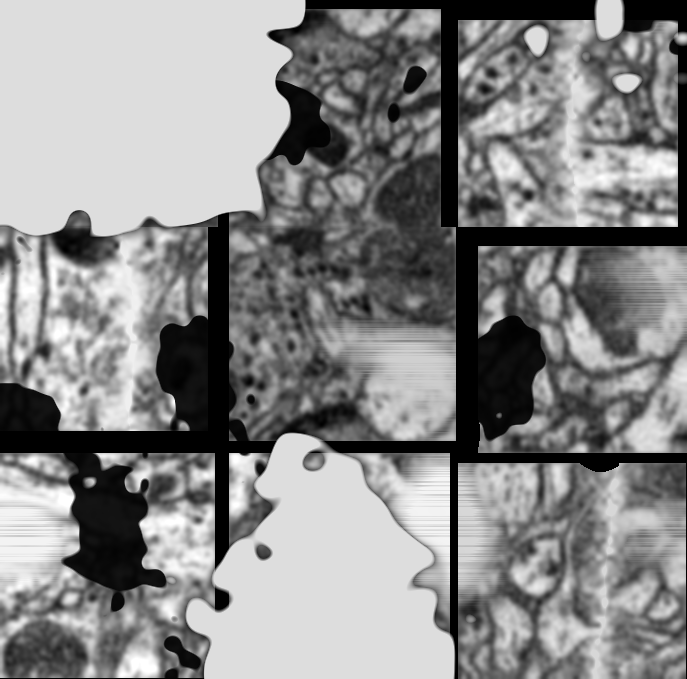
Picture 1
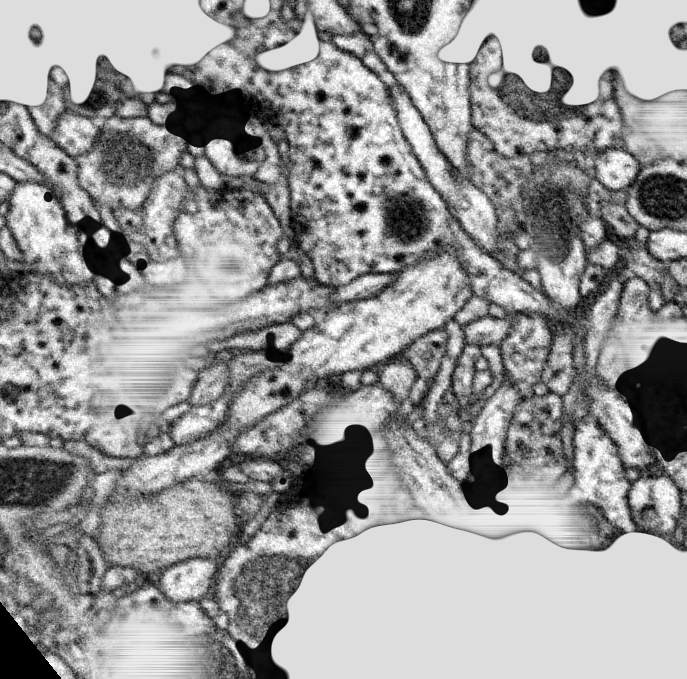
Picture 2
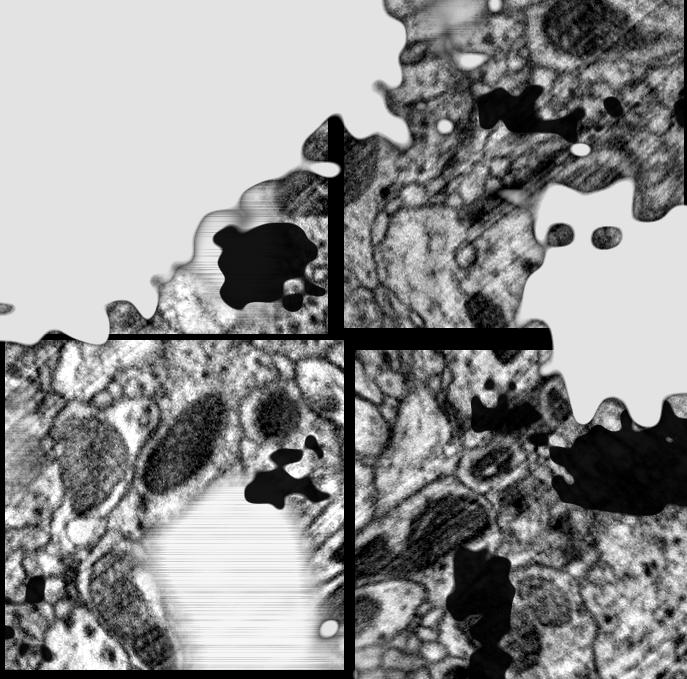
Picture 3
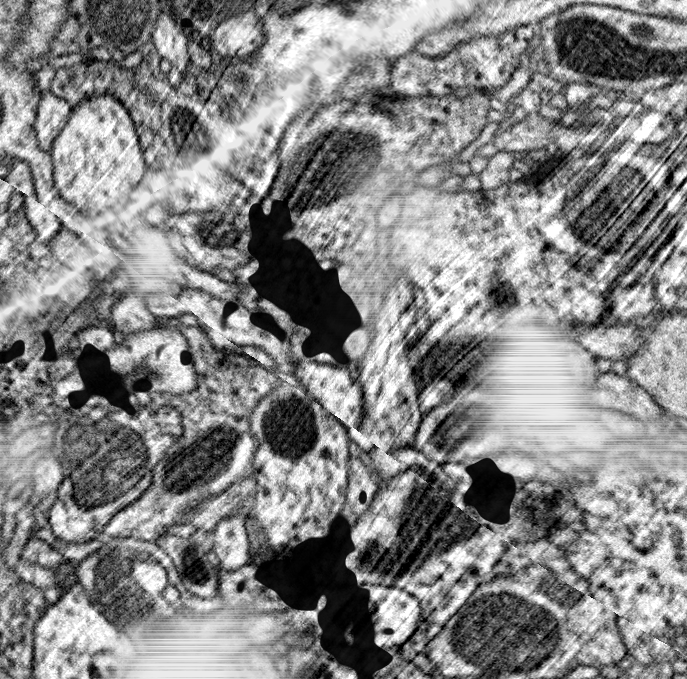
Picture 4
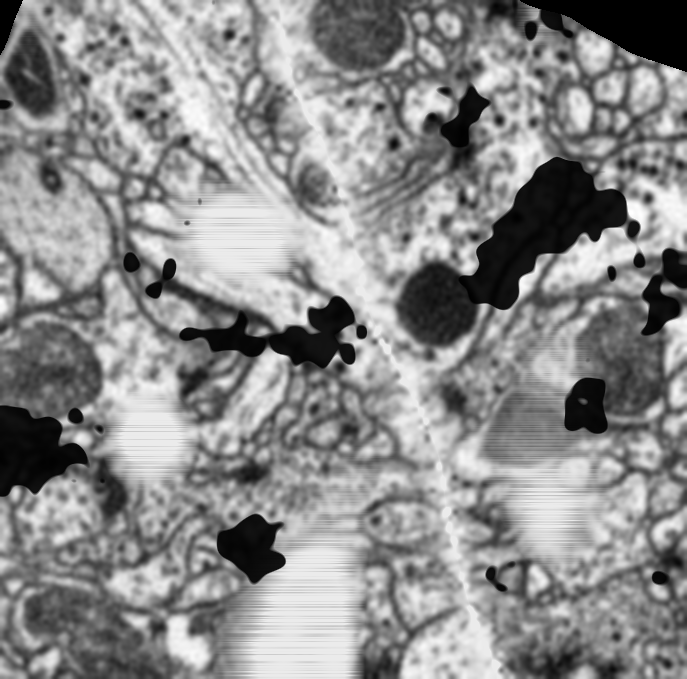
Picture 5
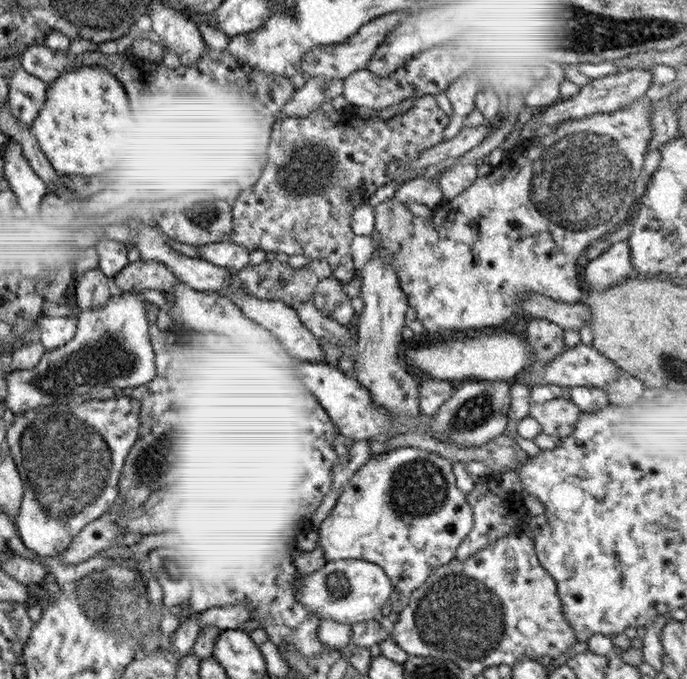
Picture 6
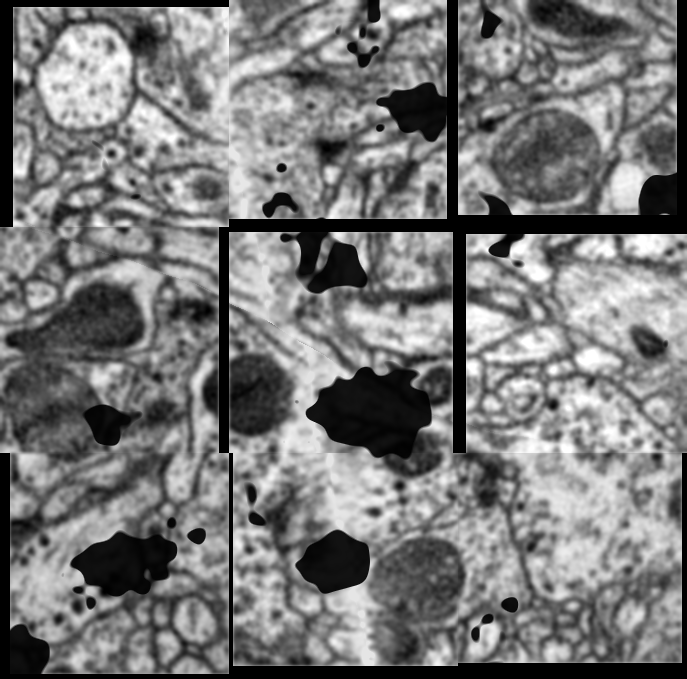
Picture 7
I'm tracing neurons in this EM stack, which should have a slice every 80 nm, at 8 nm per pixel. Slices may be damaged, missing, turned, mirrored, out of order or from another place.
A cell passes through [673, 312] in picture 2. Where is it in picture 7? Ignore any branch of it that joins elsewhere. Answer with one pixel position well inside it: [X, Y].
[155, 140]

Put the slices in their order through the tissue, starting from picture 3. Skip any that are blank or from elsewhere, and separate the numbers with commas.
3, 4, 6, 7, 5, 1, 2

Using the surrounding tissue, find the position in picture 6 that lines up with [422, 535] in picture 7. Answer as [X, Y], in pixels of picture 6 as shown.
[447, 573]

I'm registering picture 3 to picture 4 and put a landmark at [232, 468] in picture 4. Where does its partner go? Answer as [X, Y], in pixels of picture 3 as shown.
[213, 460]

